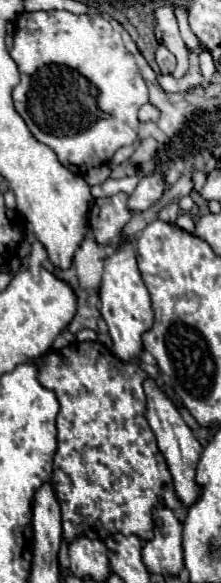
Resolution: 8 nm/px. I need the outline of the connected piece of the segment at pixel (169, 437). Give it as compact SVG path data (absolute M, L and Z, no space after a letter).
M148 377L144 381L144 391L146 391L146 399L148 399L146 419L148 419L152 431L154 431L156 439L158 439L158 449L162 451L162 455L164 455L164 459L168 463L168 469L172 473L174 491L176 491L178 499L182 501L182 505L188 509L202 495L202 487L194 481L194 477L196 477L196 465L198 465L198 459L202 455L202 445L198 443L198 439L194 437L194 433L190 431L190 427L184 423L182 415L172 405L172 401L168 399L168 395L158 387L158 383L152 377Z

